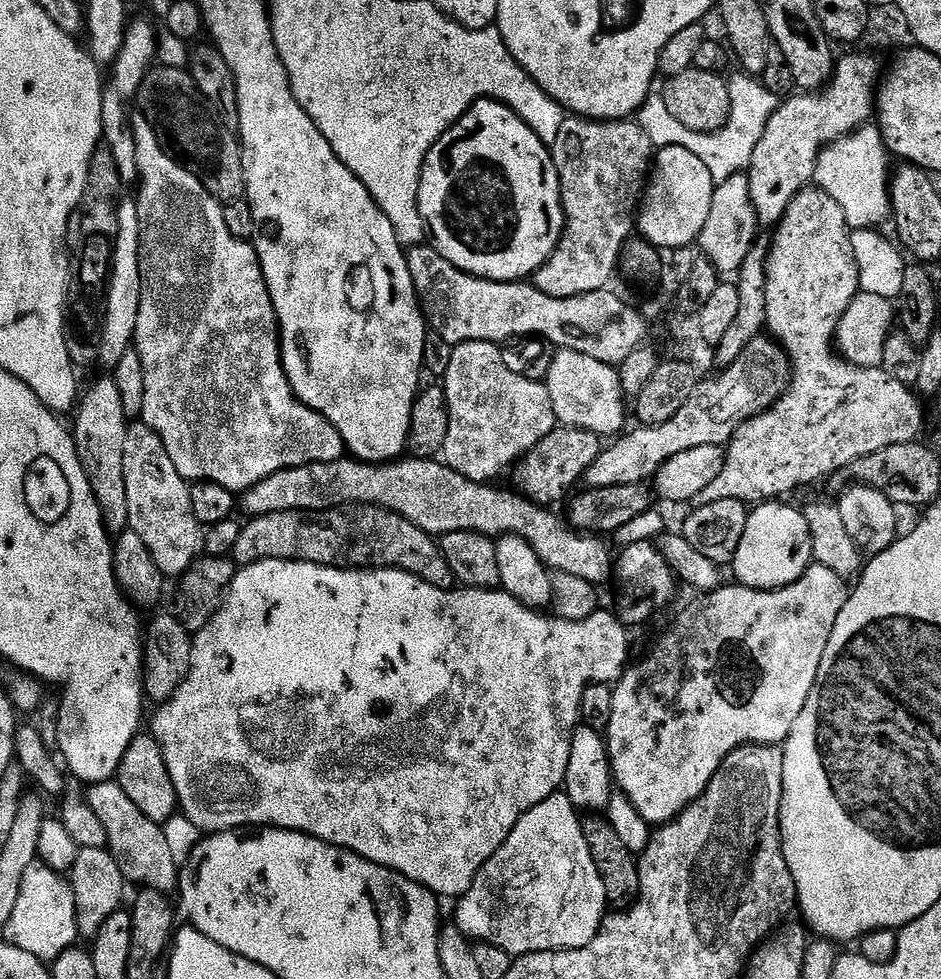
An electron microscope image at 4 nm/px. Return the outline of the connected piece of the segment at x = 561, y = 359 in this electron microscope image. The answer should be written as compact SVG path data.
M559 349L552 356L551 368L544 383L554 405L557 421L563 427L586 429L597 434L605 434L604 432L616 432L612 434L618 434L624 430L622 428L626 422L624 412L626 394L621 388L619 369L615 365L600 362L588 354L582 354L580 351Z

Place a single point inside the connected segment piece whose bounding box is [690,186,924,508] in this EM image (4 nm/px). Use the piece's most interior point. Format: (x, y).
(833, 412)

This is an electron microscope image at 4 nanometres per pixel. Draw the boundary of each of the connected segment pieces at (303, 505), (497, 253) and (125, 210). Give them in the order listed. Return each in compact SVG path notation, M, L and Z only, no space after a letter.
M345 458L326 462L325 464L307 464L297 468L287 468L262 483L255 484L243 493L244 508L249 517L258 517L264 513L275 512L277 509L294 510L295 508L309 512L326 511L328 508L343 508L350 504L368 504L384 508L386 511L401 515L414 526L426 531L433 538L439 538L455 532L477 532L483 536L499 538L502 536L521 536L529 546L542 558L542 562L553 573L565 572L574 578L582 578L586 582L600 586L604 579L614 572L614 556L608 553L603 539L598 536L581 534L569 526L563 519L555 516L555 511L545 505L536 504L523 494L503 492L491 483L479 484L455 470L439 459L418 460L401 458L387 464L365 464L363 460Z
M497 100L474 102L474 106L470 106L470 110L466 110L466 114L462 114L462 118L458 118L456 124L451 124L446 134L438 138L438 142L434 142L429 152L424 153L424 165L418 186L418 206L424 219L427 235L430 237L431 247L436 248L438 254L446 258L446 262L458 266L458 270L468 272L472 276L480 276L483 280L520 282L531 277L551 258L560 240L564 237L564 206L560 175L554 166L552 149L542 142L542 138L538 138L538 134L534 134L534 130L530 130L530 126L526 126L526 122L522 122L522 118L518 118L518 114L514 114L514 110L510 110Z
M121 199L118 204L118 238L112 245L112 271L106 285L104 329L100 343L101 365L114 370L122 362L122 354L133 347L138 326L138 306L142 306L142 274L140 273L140 219L135 199Z

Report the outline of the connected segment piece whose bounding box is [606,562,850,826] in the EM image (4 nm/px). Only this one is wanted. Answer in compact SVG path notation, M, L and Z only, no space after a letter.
M813 562L804 572L804 577L785 588L771 592L762 592L759 588L745 588L735 582L721 586L714 591L701 595L676 620L676 628L672 628L652 648L652 653L641 664L633 663L612 688L613 713L606 731L608 761L612 764L612 775L619 791L642 814L642 818L650 826L669 824L681 816L695 800L706 790L706 786L714 778L714 774L722 766L722 762L736 748L745 744L783 745L787 740L794 722L798 722L798 714L802 714L802 706L806 706L806 698L810 698L812 687L818 678L818 666L822 666L822 654L826 654L826 642L830 642L830 634L834 630L834 622L838 622L838 614L842 614L842 606L846 606L850 588L845 577L834 574L834 570L826 570L826 566Z

